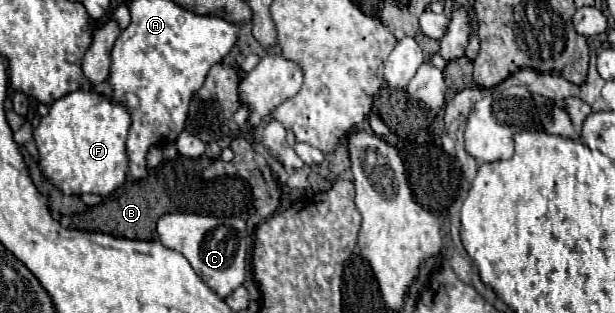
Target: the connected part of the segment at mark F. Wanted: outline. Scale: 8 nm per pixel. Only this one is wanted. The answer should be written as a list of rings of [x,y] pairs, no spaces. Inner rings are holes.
[[[76,90],[56,100],[34,130],[42,172],[64,194],[106,196],[124,184],[128,174],[126,134],[130,114],[120,102],[112,102],[94,90]]]

